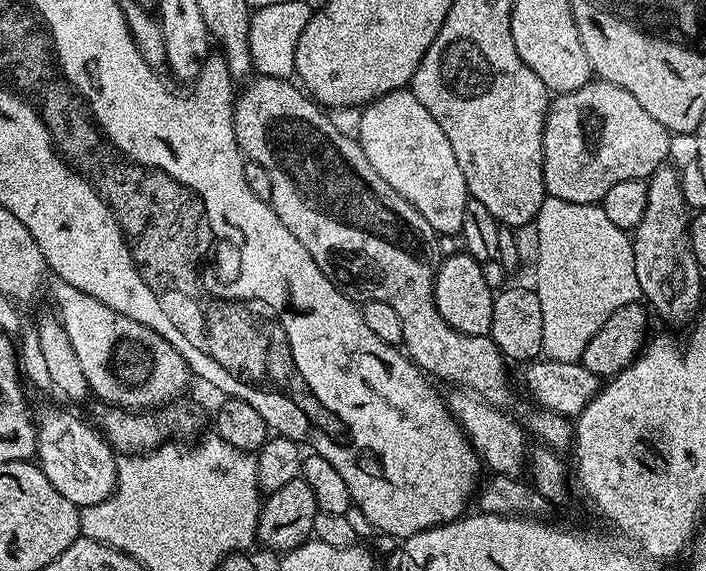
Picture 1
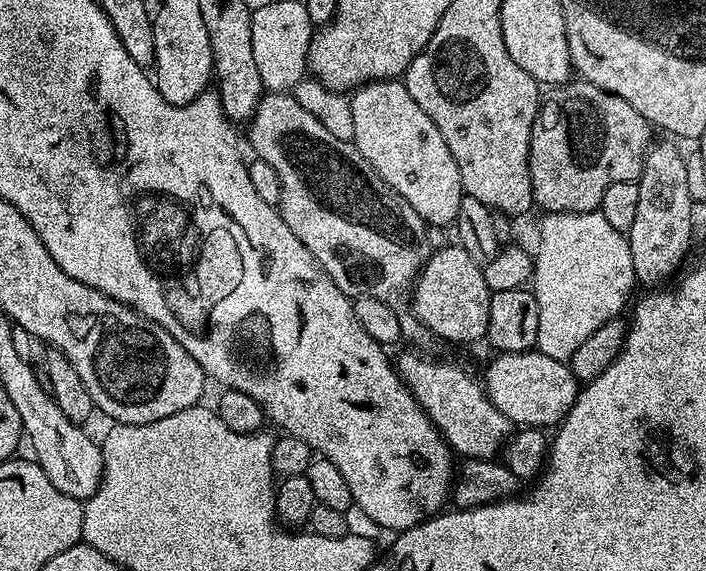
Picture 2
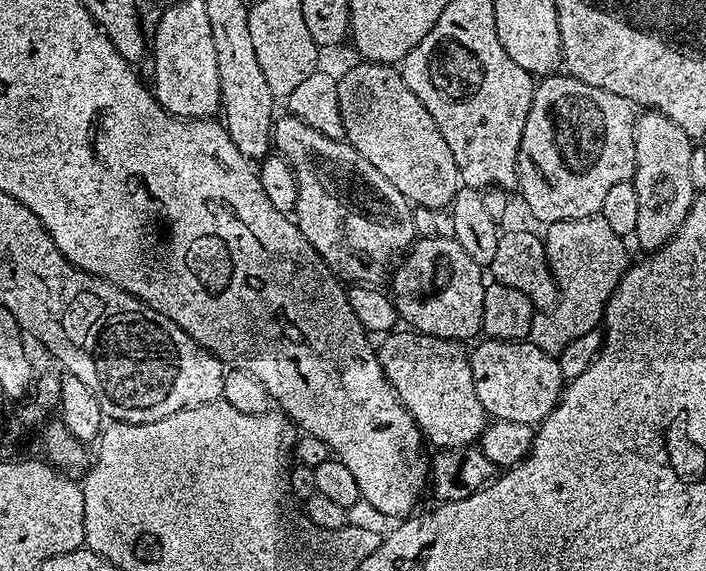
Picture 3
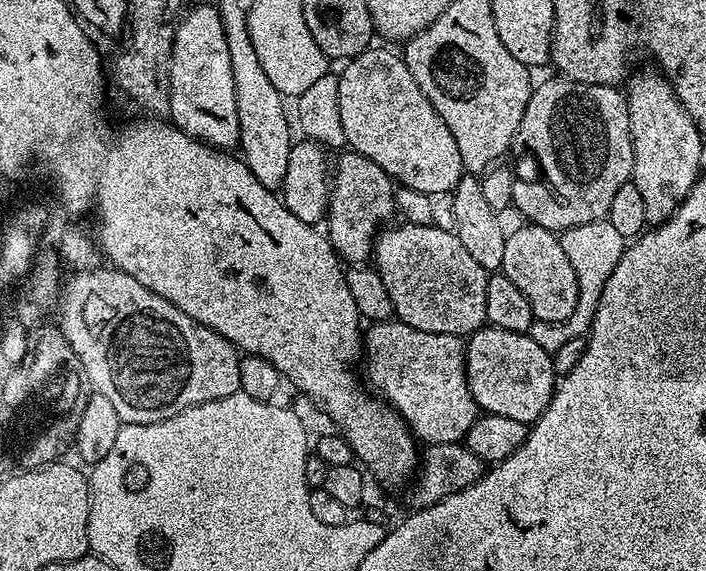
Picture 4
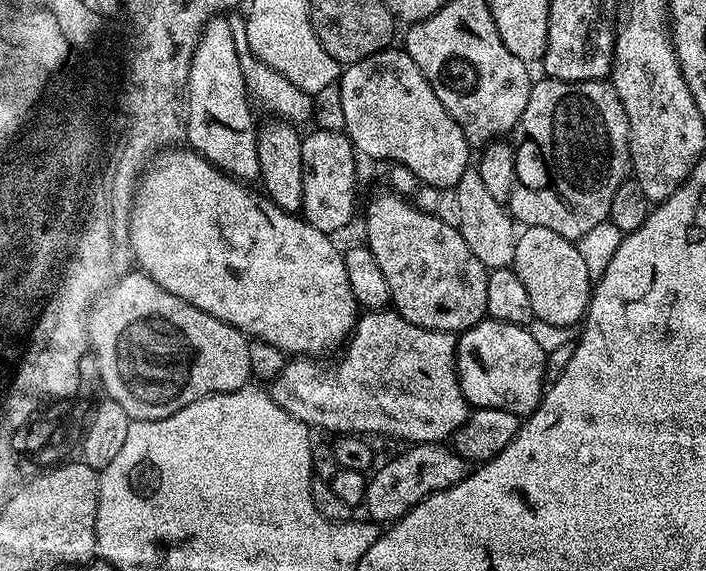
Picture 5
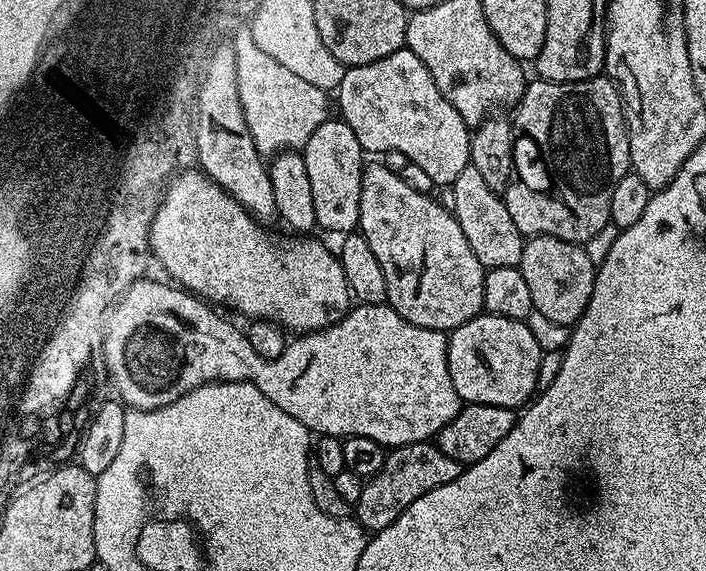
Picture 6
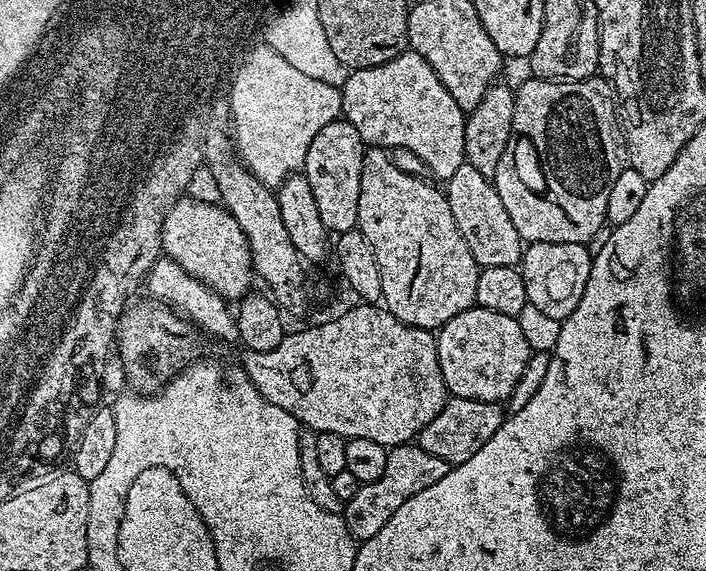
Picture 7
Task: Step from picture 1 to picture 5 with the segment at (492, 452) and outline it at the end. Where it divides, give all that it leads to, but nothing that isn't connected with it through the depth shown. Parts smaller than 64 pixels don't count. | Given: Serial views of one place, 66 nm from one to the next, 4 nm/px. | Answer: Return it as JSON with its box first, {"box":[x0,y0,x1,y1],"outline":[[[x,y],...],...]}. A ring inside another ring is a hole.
{"box":[270,310,470,444],"outline":[[[368,310],[363,313],[357,319],[356,327],[352,329],[346,343],[343,345],[342,353],[344,352],[344,357],[341,358],[340,364],[332,365],[332,364],[320,364],[324,362],[317,362],[312,358],[292,358],[285,363],[284,369],[280,371],[280,375],[276,377],[275,380],[271,381],[270,384],[270,395],[274,402],[278,402],[278,406],[282,406],[285,408],[290,414],[294,414],[294,418],[298,418],[306,425],[311,426],[313,429],[316,428],[325,428],[326,431],[332,432],[331,434],[364,434],[368,432],[385,432],[388,436],[401,436],[402,439],[408,440],[404,442],[411,442],[412,444],[439,444],[441,442],[447,441],[457,430],[462,426],[462,422],[466,422],[466,418],[468,417],[470,411],[470,405],[468,403],[468,399],[464,397],[462,394],[462,390],[460,389],[460,379],[458,378],[458,374],[456,373],[456,341],[457,337],[453,335],[451,332],[435,332],[434,330],[430,330],[429,328],[419,328],[418,326],[414,326],[410,322],[406,322],[406,318],[402,318],[400,313],[395,310]]]}

